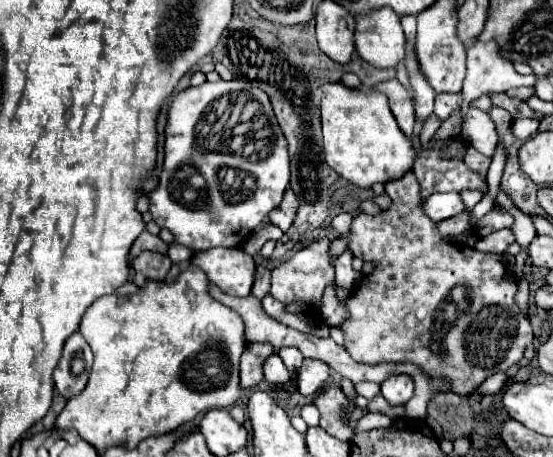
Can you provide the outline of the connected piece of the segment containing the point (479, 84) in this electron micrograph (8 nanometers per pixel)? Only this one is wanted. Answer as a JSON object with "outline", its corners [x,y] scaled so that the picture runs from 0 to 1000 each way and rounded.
{"outline":[[[855,90],[852,98],[844,98],[844,160],[841,160],[841,177],[837,177],[837,195],[834,195],[837,265],[843,260],[852,221],[859,221],[863,212],[870,212],[877,204],[906,204],[924,190],[960,190],[964,182],[967,182],[967,168],[939,164],[931,155],[928,138],[902,116],[902,98],[895,90],[881,90],[881,94]]]}

